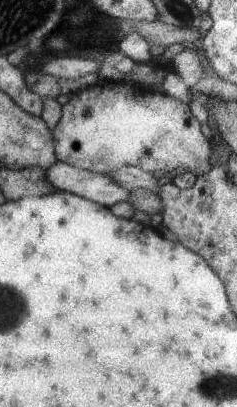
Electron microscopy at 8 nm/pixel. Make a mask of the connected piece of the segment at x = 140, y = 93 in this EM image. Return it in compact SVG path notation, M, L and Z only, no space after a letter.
M105 79L95 82L87 89L79 90L62 106L61 121L53 130L57 139L55 153L58 153L58 159L63 163L100 174L109 174L111 171L115 172L117 167L129 165L143 169L147 173L163 171L165 175L179 168L199 177L213 169L210 163L213 146L209 139L205 139L201 126L189 105L173 99L161 89L142 87L139 83L133 85L129 82L119 83Z

